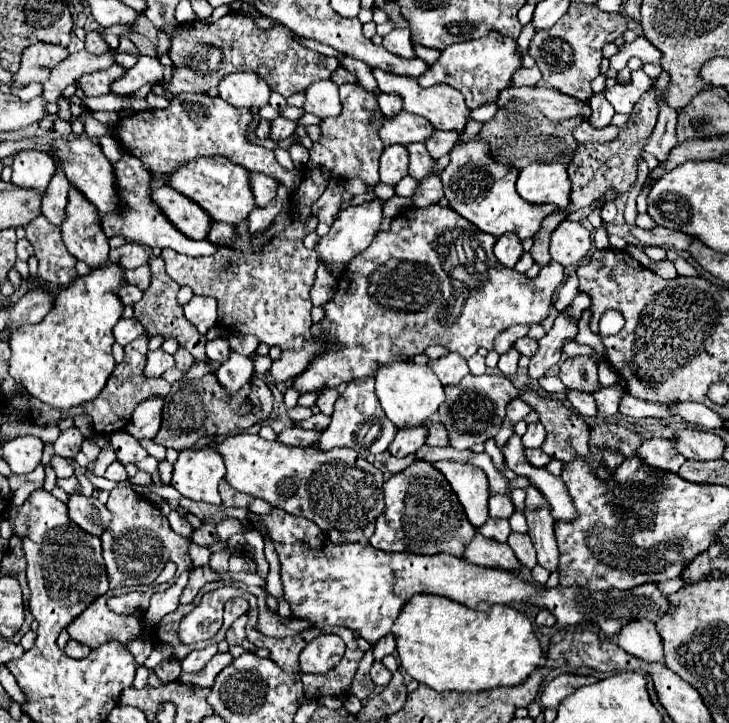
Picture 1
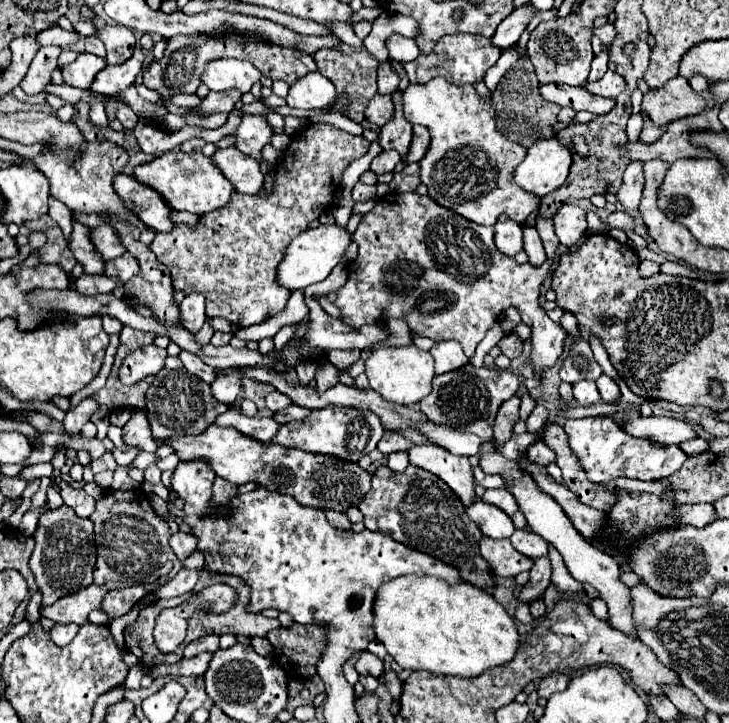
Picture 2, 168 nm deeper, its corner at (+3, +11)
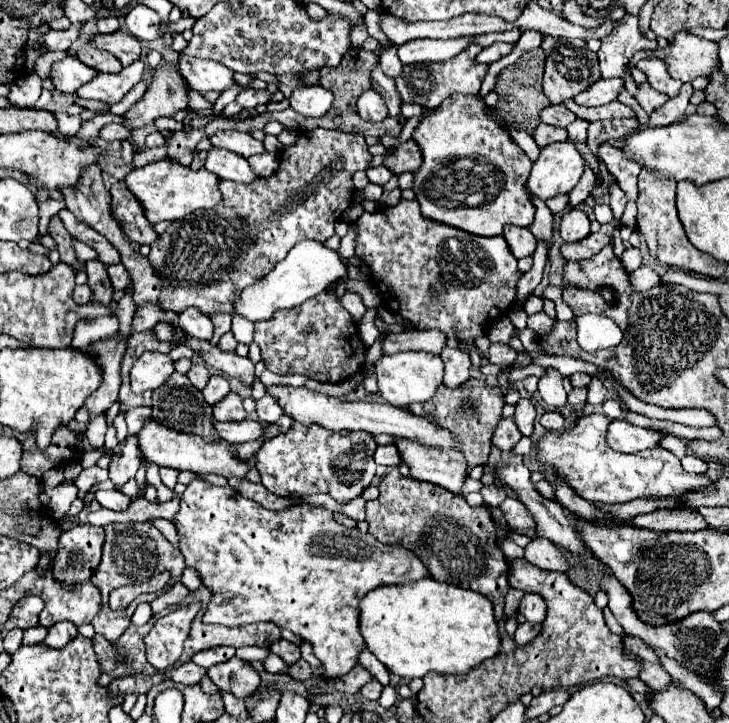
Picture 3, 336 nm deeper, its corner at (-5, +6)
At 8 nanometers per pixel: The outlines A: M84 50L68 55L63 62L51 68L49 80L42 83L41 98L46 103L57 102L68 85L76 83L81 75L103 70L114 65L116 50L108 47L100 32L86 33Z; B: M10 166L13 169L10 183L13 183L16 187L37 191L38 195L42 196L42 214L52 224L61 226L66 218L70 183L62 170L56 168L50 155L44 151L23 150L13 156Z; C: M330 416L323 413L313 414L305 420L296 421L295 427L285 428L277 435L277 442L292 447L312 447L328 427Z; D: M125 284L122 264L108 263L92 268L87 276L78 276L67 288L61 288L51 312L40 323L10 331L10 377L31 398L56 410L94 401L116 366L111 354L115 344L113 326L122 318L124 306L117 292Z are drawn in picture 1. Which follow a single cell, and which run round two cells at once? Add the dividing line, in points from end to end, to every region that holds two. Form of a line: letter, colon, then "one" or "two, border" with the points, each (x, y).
A: two, border (109, 47), (104, 53), (98, 55), (92, 54), (86, 49), (84, 50)
B: two, border (57, 169), (47, 184), (45, 194), (42, 196)
C: two, border (295, 426), (313, 430), (320, 429), (322, 431)
D: one

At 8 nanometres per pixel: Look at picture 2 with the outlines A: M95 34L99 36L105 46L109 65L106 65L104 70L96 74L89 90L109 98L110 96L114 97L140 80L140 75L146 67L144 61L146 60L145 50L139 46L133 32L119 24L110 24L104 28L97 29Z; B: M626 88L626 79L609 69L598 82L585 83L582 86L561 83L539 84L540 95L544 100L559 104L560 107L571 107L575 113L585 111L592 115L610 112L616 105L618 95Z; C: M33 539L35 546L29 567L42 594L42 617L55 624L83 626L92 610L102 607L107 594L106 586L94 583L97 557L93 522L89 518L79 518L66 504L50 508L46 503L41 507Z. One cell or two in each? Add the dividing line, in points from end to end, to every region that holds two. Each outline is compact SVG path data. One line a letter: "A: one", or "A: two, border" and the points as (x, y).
A: two, border (138, 44), (133, 49), (132, 55), (129, 58), (109, 65)
B: two, border (582, 85), (591, 93), (615, 101)
C: two, border (93, 583), (74, 593), (60, 597), (53, 604), (42, 609)

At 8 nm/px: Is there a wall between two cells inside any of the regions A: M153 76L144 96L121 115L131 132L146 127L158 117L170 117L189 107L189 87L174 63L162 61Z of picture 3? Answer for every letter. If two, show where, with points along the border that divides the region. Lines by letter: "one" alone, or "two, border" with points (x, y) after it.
A: one

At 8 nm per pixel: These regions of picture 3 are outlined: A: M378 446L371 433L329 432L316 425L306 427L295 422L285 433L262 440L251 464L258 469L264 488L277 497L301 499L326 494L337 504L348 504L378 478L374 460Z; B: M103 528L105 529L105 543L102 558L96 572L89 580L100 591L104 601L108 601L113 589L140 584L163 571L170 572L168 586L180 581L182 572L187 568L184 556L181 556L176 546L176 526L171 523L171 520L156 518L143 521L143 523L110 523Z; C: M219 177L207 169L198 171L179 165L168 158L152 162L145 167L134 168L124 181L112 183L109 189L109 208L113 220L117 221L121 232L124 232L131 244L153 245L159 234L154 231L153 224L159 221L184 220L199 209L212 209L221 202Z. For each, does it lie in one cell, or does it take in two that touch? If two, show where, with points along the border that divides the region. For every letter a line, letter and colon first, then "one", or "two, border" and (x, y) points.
A: one
B: two, border (151, 521), (162, 533), (175, 545)
C: two, border (123, 182), (139, 203), (143, 210), (143, 215), (152, 224)

